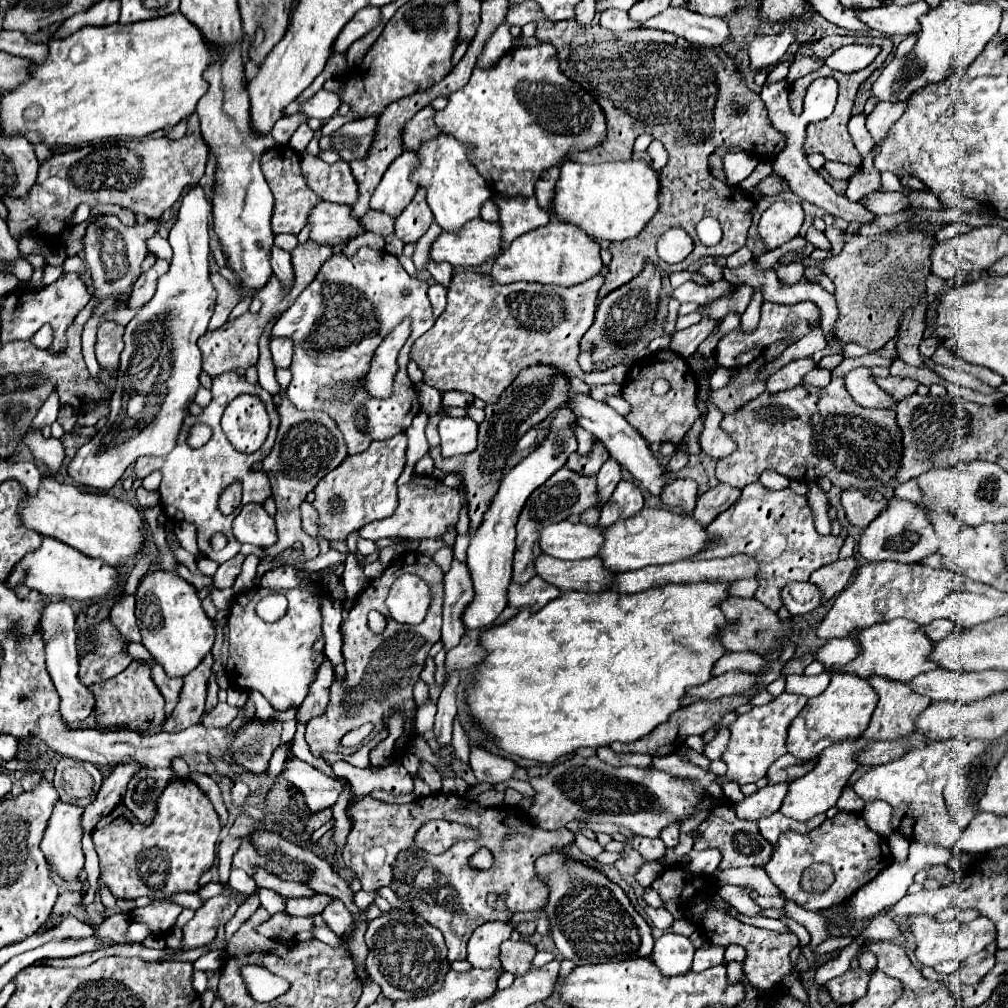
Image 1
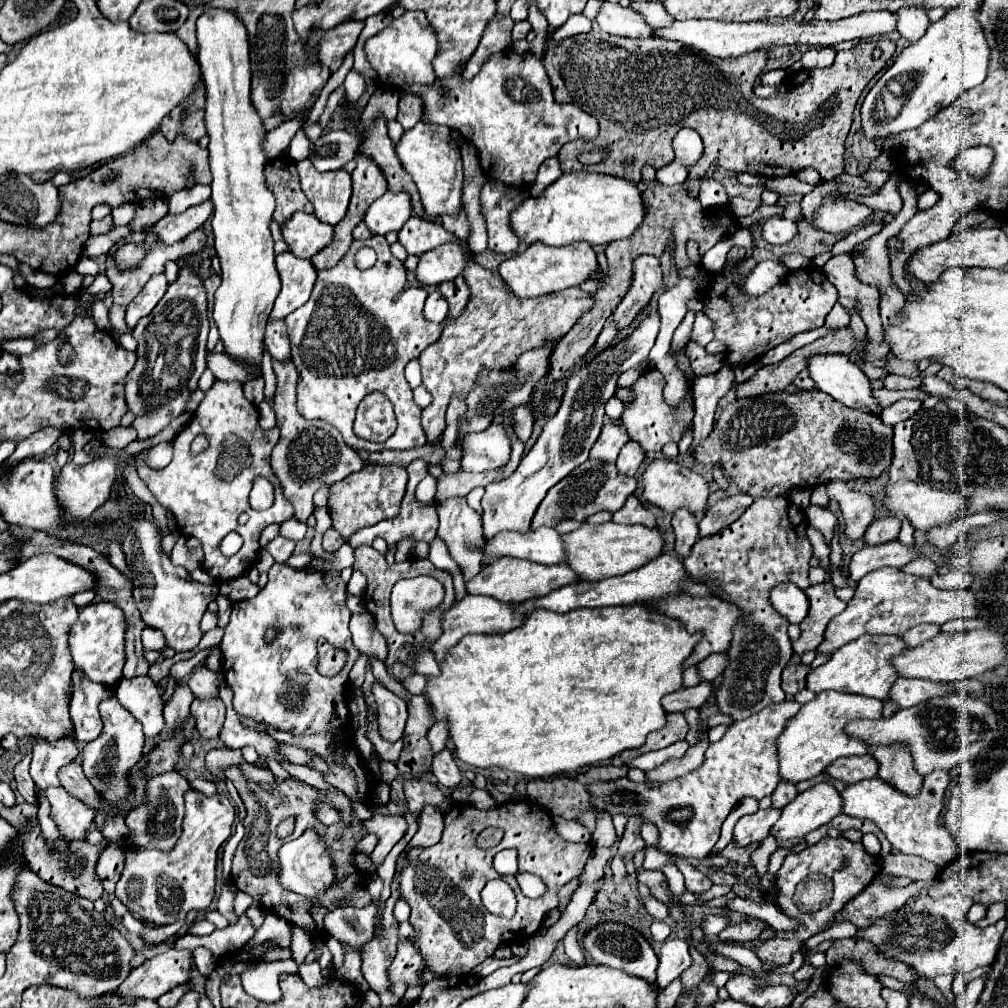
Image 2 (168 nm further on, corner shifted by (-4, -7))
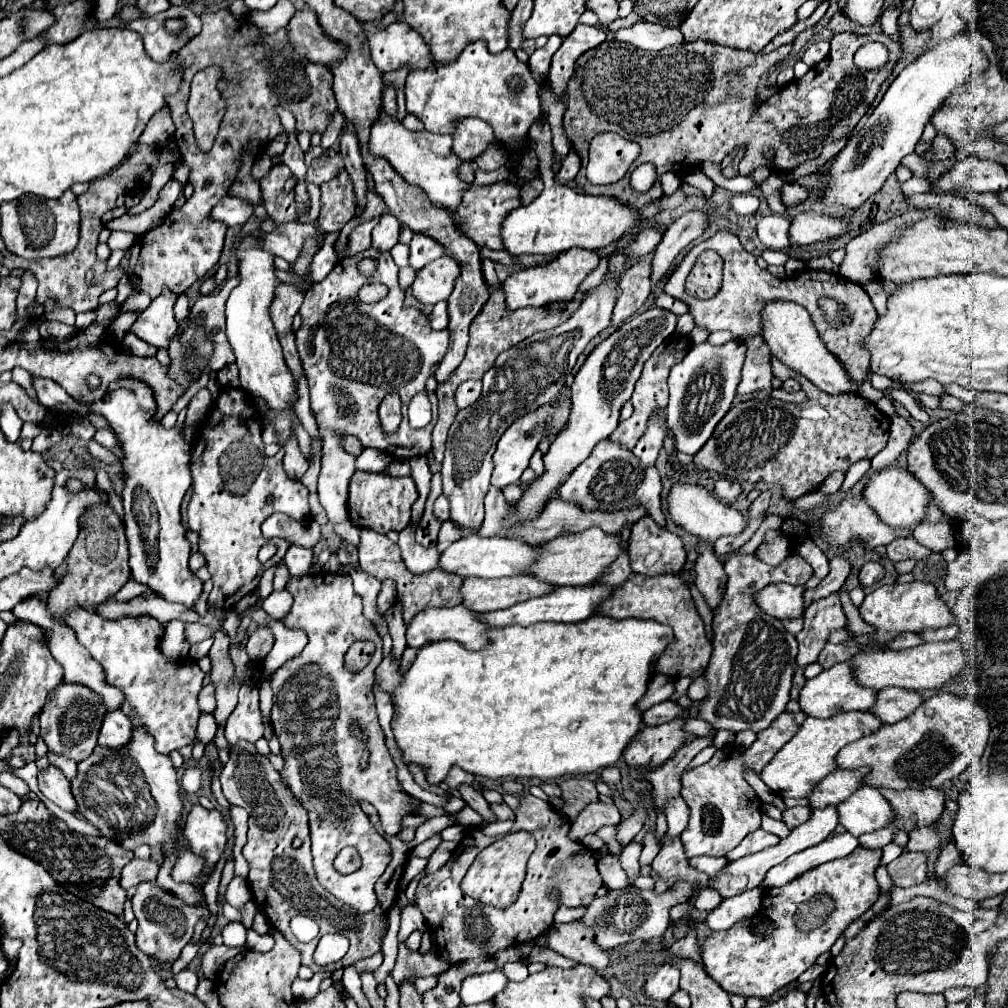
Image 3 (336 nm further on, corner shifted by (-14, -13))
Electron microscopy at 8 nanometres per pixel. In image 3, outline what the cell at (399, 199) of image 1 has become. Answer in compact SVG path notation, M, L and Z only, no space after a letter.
M383 214L381 222L373 230L373 248L379 252L389 252L399 238L401 222L393 214Z

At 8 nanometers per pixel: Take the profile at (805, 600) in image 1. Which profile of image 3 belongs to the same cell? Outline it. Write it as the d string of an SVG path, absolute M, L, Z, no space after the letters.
M769 584L755 592L755 604L775 618L799 618L803 614L803 586Z

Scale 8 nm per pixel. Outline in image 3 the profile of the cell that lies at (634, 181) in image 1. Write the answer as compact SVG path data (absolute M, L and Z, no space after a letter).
M546 119L538 120L529 130L530 147L537 154L541 180L544 183L541 196L529 206L521 206L507 214L501 224L501 240L511 256L521 254L553 254L569 248L599 250L627 232L637 230L637 212L627 204L611 196L589 196L577 194L575 190L557 184L551 166L553 165L552 133Z

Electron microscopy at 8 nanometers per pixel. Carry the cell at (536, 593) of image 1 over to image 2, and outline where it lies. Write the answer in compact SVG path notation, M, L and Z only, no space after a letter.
M467 594L461 602L457 602L443 618L443 634L439 638L439 642L433 644L433 654L437 658L437 662L441 662L449 650L461 640L461 636L465 634L493 634L493 632L507 632L513 630L521 624L525 624L525 618L529 616L529 612L519 612L519 608L513 602L501 602L497 598L491 596L471 596Z

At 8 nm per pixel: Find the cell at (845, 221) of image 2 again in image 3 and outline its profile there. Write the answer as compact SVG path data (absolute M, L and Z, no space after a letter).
M801 212L791 218L789 242L791 244L813 244L831 236L841 236L849 230L847 220L831 218L821 212Z

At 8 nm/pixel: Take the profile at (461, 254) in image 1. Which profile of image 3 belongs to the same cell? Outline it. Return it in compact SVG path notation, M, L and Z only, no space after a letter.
M441 256L417 272L411 292L421 304L435 306L437 302L449 298L455 276L459 276L459 266L455 264L455 260Z

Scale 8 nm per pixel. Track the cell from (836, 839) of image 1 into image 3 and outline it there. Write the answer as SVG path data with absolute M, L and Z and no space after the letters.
M859 846L849 856L825 862L781 888L765 888L761 892L763 898L761 898L759 916L763 916L763 920L771 924L771 932L767 936L753 932L755 928L753 924L757 924L755 922L757 916L745 918L743 922L737 922L725 932L711 932L711 936L707 936L701 944L701 958L705 972L729 994L739 994L745 998L751 996L769 998L785 984L797 980L799 974L803 974L809 966L813 966L823 952L829 952L835 940L843 934L843 930L877 902L881 892L875 880L875 870L879 862L881 862L881 850L869 850Z

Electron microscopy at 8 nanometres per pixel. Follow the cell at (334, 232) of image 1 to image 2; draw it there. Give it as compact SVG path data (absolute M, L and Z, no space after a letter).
M297 212L287 222L285 228L281 228L283 240L289 244L291 252L299 258L311 258L321 248L329 246L333 242L333 226L321 222L315 214Z

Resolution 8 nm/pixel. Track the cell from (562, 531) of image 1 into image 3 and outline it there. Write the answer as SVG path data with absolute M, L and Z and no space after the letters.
M477 532L459 538L449 548L445 548L439 556L439 568L443 572L459 574L463 578L477 576L477 578L501 578L501 576L513 576L523 572L531 560L539 556L539 550L535 546L529 546L519 540L507 540L507 538L481 538Z

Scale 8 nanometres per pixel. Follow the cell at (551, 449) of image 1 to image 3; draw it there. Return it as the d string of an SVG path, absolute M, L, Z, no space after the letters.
M649 308L641 314L635 314L631 320L627 320L621 328L617 328L611 336L607 336L593 348L585 364L575 374L575 382L571 386L573 408L569 424L551 442L549 452L543 456L545 474L529 490L525 490L523 498L513 508L509 508L503 500L503 492L491 486L485 496L485 522L477 530L481 536L493 536L501 528L533 520L539 514L539 510L545 508L545 502L551 498L551 492L559 488L559 484L563 484L563 480L567 480L567 476L591 454L591 448L595 448L599 440L611 436L619 422L619 410L631 398L645 360L655 352L657 346L665 342L665 338L669 338L675 332L675 324L677 316L673 312L663 308Z

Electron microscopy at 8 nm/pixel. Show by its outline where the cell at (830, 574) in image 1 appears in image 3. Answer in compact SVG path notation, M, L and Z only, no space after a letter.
M831 594L823 600L817 600L811 604L803 614L803 630L797 634L799 642L799 654L797 664L807 666L811 662L817 662L819 652L827 644L827 636L833 630L845 628L845 614L841 608L839 594Z

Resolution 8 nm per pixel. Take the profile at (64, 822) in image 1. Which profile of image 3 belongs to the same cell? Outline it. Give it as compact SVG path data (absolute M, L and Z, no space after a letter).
M49 764L45 770L39 772L39 792L47 800L55 802L59 808L67 812L77 812L75 798L71 796L71 784L57 766Z

